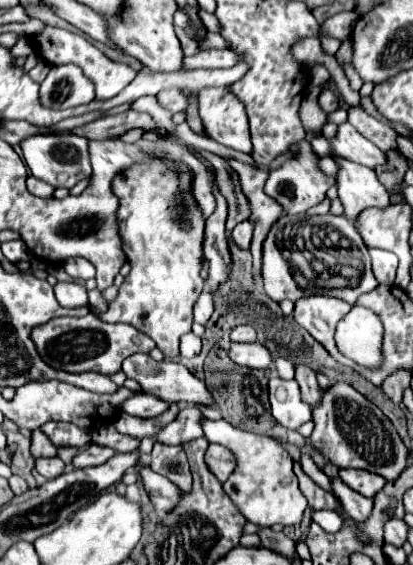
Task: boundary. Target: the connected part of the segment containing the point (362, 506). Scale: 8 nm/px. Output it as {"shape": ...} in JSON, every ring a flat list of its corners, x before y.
{"shape":[[331,477,331,489,333,489,335,497,339,497,347,515,351,515,355,521,365,521,369,517,369,513,373,509,373,499,353,493,353,489,349,489,341,481,341,477]]}

